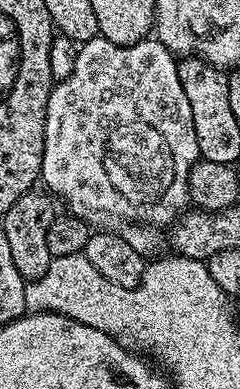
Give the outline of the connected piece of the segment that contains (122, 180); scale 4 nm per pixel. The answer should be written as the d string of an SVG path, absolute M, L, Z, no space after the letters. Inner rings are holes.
M94 37L78 46L75 69L71 69L71 77L60 80L50 90L45 110L45 140L41 154L40 182L42 184L45 182L50 187L48 190L54 196L57 194L70 207L68 210L74 216L78 216L81 221L88 223L94 232L105 231L108 235L117 235L123 241L127 241L127 245L131 245L131 249L142 257L149 257L157 253L152 253L152 251L159 250L161 242L165 243L167 239L166 232L163 233L161 230L165 226L166 230L170 225L176 223L182 212L190 206L189 170L201 158L199 141L195 133L195 121L191 113L191 101L187 101L187 93L183 93L177 64L178 60L175 58L174 52L170 51L157 37L146 37L126 47L100 37Z

